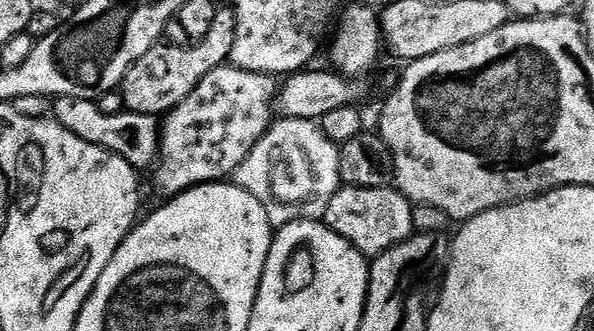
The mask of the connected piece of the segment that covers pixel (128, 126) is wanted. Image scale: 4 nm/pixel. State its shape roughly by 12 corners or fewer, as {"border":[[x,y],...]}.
{"border":[[54,98],[63,129],[123,157],[157,162],[156,115],[103,113],[94,100]]}

